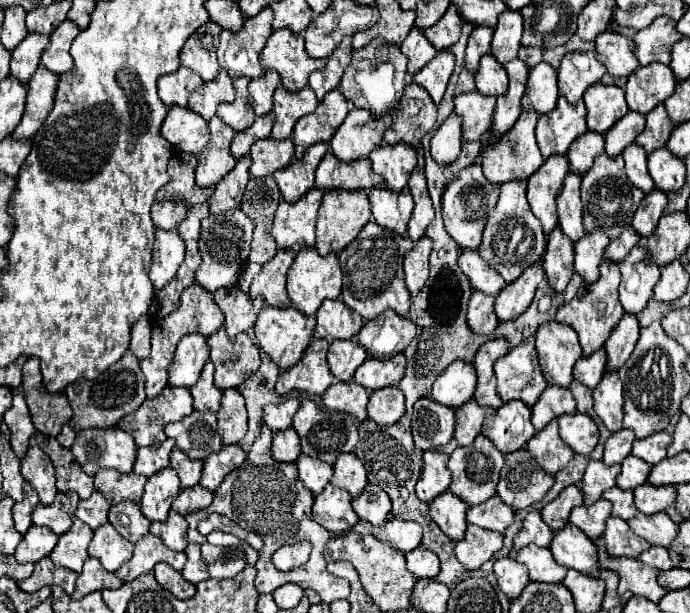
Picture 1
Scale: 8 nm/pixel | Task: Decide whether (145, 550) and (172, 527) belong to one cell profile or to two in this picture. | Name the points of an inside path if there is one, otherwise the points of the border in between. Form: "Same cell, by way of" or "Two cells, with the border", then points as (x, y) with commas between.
Two cells, with the border (149, 532), (152, 533), (152, 535), (158, 536), (166, 544), (166, 547), (169, 547), (174, 551), (184, 552)

